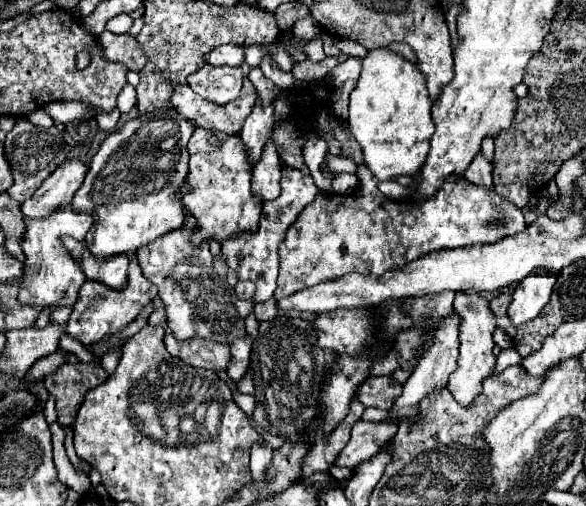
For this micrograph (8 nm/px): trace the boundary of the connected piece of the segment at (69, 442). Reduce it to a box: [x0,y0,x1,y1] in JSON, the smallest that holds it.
[65,428,90,474]

